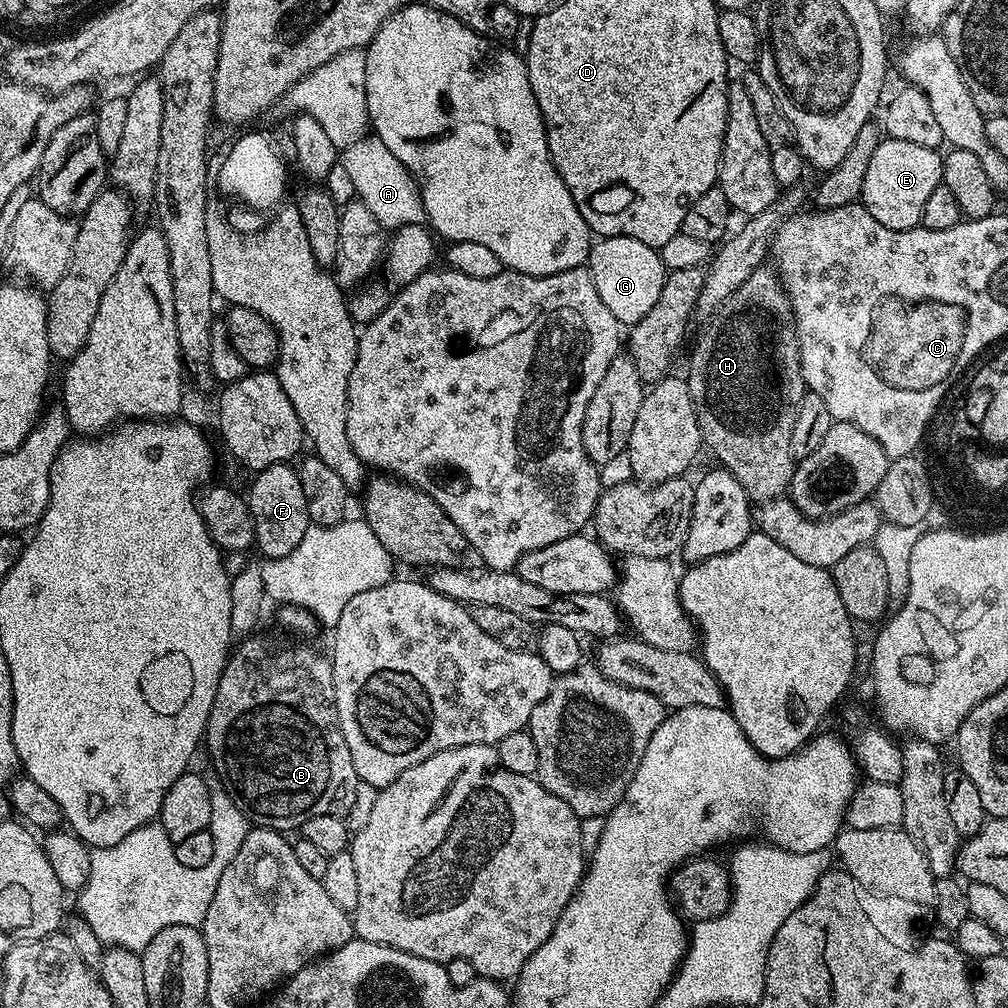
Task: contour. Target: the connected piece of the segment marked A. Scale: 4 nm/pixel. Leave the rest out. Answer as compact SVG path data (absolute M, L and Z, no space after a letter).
M366 134L358 142L343 149L342 163L346 174L350 174L354 182L356 199L361 200L366 210L374 214L374 218L378 218L385 230L425 223L424 207L416 179L406 166L402 166L402 162L398 162L398 158L394 158L394 154L390 154L386 142L379 140L375 134Z

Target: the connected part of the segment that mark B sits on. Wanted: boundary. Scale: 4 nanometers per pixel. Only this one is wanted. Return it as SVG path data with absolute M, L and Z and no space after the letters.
M252 634L241 639L231 649L228 661L224 663L224 669L220 675L218 690L214 694L214 706L210 710L206 748L208 744L208 752L212 755L212 768L220 779L217 780L219 787L228 792L230 798L234 798L234 806L238 806L238 810L242 810L242 814L246 814L246 818L257 828L296 830L306 822L306 818L314 818L318 814L347 817L350 806L354 806L358 777L354 770L354 762L350 758L350 746L346 746L346 738L342 738L342 730L338 722L331 659L325 653L323 656L318 649L311 648L308 642L300 638L289 638L287 635L284 635L285 637L256 635Z

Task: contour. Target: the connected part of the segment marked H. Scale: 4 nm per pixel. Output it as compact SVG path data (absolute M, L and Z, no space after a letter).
M771 267L755 268L750 278L712 313L707 324L708 329L701 334L686 371L703 447L707 451L709 448L720 459L717 461L742 482L749 500L763 502L783 497L791 489L792 476L796 473L798 461L792 457L790 433L794 431L794 418L798 418L798 406L806 391L792 304L783 282Z

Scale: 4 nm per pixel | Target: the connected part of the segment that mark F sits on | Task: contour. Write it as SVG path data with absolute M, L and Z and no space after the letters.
M291 463L275 464L263 468L251 477L252 485L246 491L248 509L254 522L256 535L255 547L260 548L261 557L267 559L282 558L290 554L310 525L306 510L306 494L302 494L300 473Z

